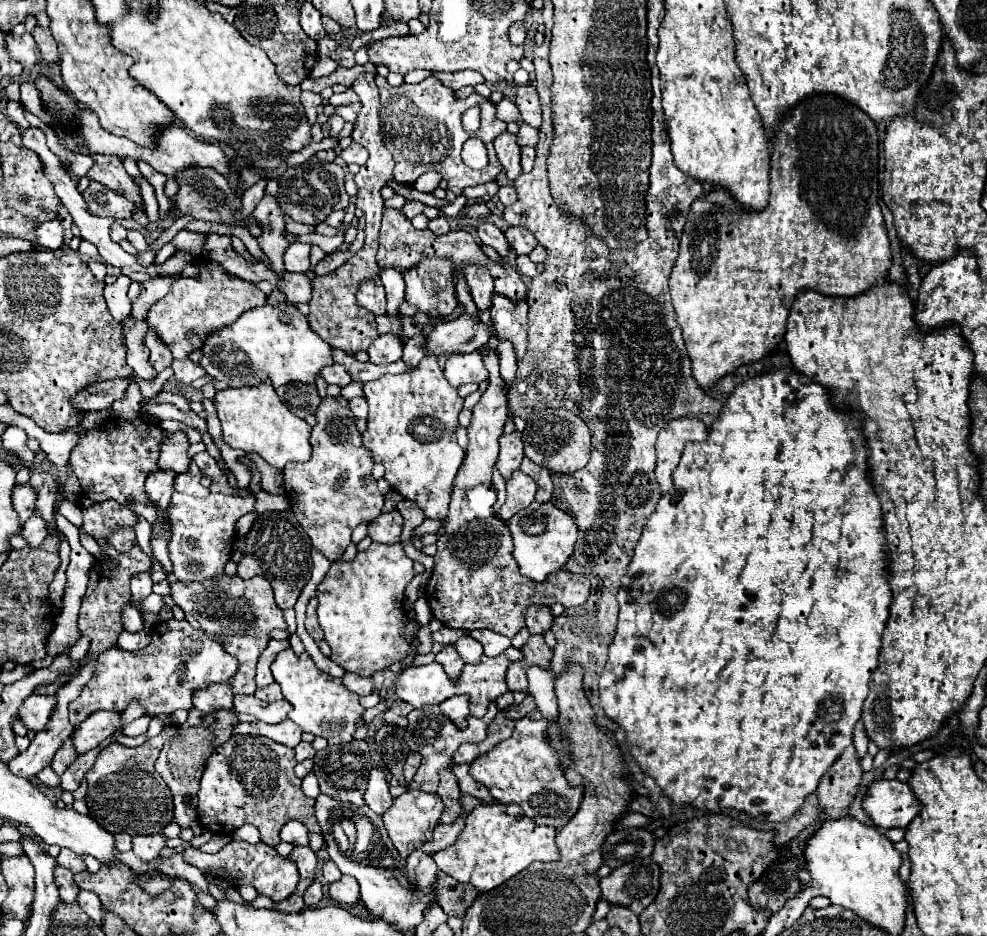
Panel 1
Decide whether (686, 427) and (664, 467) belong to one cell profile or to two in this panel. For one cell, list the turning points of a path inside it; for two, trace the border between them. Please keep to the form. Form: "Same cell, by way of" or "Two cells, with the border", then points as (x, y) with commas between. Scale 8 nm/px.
Same cell, by way of (678, 431), (670, 455), (668, 465)

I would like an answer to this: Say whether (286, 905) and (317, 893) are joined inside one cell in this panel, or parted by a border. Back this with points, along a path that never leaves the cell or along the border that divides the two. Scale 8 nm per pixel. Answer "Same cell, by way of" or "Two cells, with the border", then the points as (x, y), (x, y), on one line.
Two cells, with the border (305, 907), (303, 895), (306, 891), (306, 888), (308, 888), (308, 886), (310, 886), (310, 884), (313, 881)

